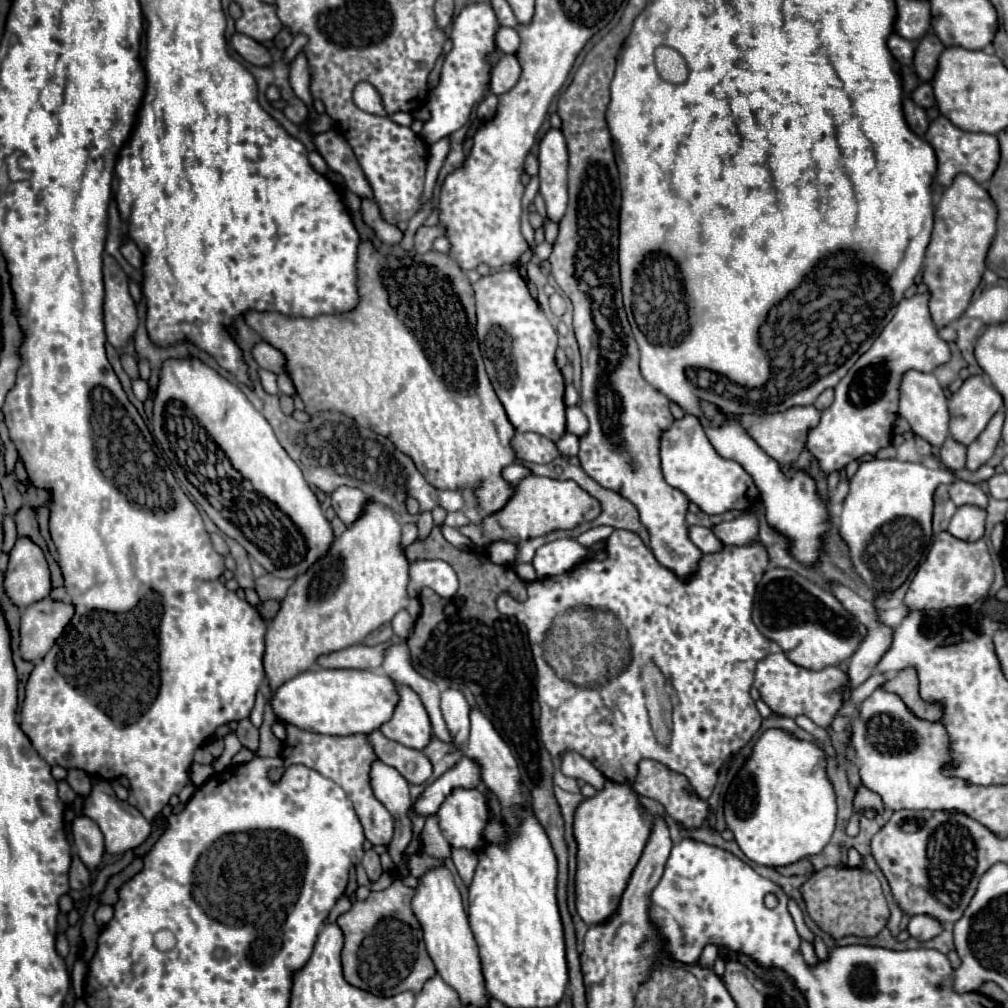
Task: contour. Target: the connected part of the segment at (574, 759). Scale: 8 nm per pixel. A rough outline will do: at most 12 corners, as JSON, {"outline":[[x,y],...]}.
{"outline":[[564,752],[562,774],[602,790],[604,776],[578,752]]}

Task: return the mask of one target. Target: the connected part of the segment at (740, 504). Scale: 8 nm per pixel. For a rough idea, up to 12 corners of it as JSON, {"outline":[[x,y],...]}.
{"outline":[[690,414],[662,434],[666,482],[706,514],[748,510],[758,490]]}

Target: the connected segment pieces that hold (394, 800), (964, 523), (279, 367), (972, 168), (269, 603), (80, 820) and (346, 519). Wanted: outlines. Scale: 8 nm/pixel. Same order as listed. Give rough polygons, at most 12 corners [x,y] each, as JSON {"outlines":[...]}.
{"outlines":[[[374,760],[370,786],[394,816],[388,846],[396,876],[408,874],[404,848],[412,840],[410,792],[404,776]],[[964,504],[948,532],[974,542],[984,536],[986,510]],[[266,342],[252,346],[260,368],[284,372],[284,358]],[[938,116],[926,142],[938,158],[936,182],[956,174],[986,184],[998,168],[992,134],[956,128]],[[262,600],[256,606],[258,614],[264,620],[272,616],[280,608],[280,600]],[[86,816],[72,822],[74,846],[88,868],[104,854],[104,836]],[[338,486],[332,508],[346,526],[362,514],[370,498],[362,490]]]}

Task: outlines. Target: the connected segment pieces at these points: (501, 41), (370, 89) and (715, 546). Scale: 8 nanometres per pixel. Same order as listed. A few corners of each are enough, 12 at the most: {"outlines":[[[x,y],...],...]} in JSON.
{"outlines":[[[500,26],[496,44],[504,54],[516,54],[516,28]],[[360,82],[353,91],[358,108],[375,114],[377,90]],[[690,526],[690,538],[704,554],[724,544],[710,528]]]}

